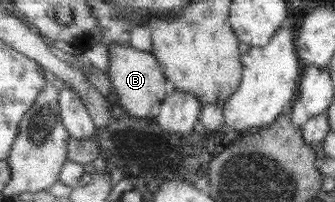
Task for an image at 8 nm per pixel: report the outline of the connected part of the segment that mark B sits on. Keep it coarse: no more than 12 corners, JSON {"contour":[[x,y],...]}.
{"contour":[[112,42],[109,76],[117,108],[150,117],[170,94],[152,52]]}

